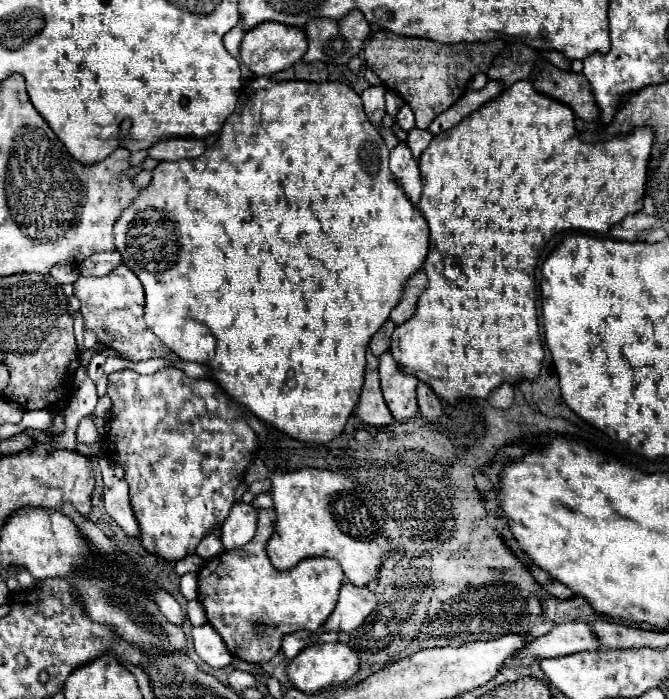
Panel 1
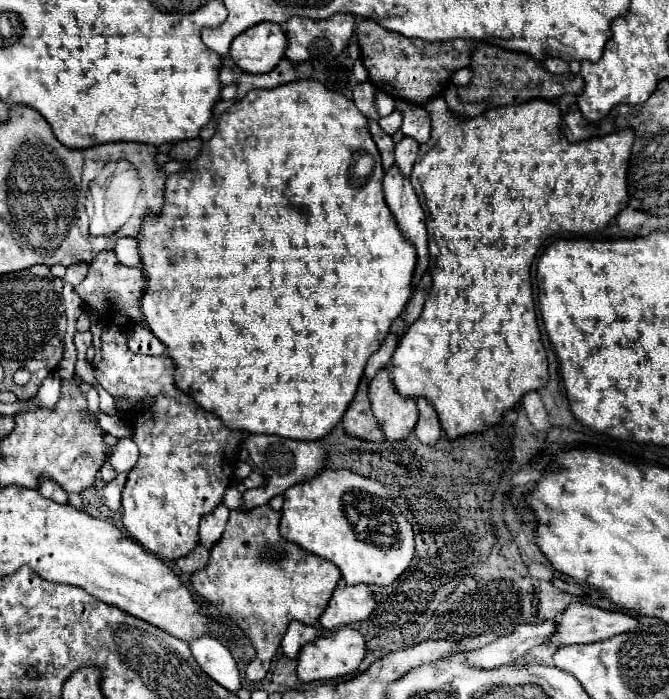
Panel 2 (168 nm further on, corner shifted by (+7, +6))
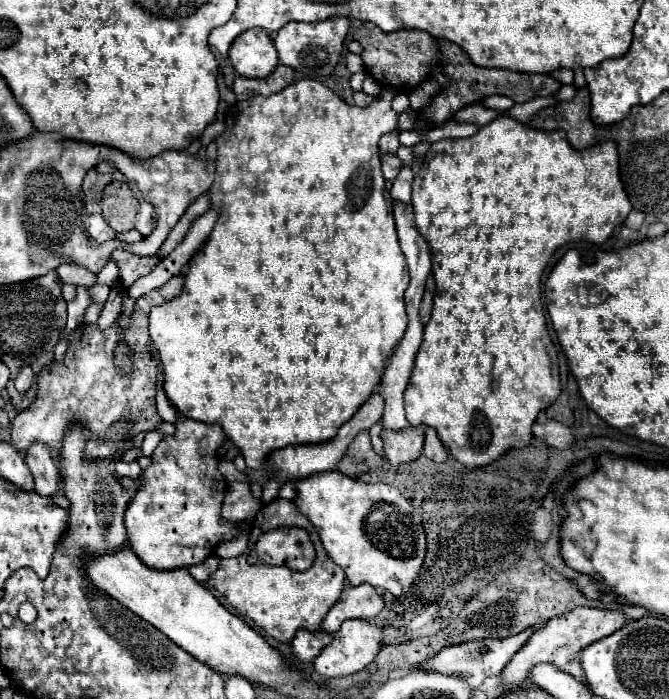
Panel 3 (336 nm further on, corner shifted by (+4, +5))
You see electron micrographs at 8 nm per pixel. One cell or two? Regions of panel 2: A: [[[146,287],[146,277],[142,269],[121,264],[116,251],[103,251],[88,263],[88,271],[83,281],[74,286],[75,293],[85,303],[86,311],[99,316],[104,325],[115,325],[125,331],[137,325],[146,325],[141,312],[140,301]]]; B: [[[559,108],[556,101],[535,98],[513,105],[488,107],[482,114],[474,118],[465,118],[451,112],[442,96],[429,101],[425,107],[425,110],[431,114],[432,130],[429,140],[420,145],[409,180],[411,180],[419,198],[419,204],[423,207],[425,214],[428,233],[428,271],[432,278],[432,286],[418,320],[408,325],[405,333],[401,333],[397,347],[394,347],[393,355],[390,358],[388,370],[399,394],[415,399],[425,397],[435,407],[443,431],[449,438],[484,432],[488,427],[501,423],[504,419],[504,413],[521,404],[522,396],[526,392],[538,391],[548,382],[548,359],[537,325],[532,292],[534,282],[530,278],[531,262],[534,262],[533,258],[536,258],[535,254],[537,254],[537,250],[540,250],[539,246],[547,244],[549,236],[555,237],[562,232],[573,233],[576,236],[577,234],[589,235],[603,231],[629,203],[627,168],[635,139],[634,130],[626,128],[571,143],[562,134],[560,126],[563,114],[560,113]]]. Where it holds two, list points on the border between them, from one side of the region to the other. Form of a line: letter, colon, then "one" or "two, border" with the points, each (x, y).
A: one
B: one

